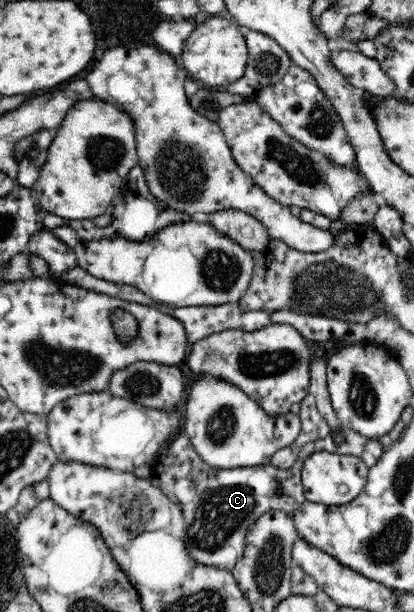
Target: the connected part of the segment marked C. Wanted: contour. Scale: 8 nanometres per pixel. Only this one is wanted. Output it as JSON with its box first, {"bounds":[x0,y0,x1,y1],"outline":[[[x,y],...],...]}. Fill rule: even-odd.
{"bounds":[148,433,306,570],"outline":[[[184,433],[166,442],[149,467],[148,478],[152,485],[161,489],[164,495],[178,504],[183,511],[183,518],[186,519],[186,534],[183,541],[186,541],[189,554],[200,565],[231,570],[234,563],[242,557],[246,545],[244,535],[248,527],[262,513],[266,513],[268,509],[281,509],[294,515],[296,509],[306,501],[300,480],[300,469],[302,469],[300,461],[295,461],[288,469],[274,467],[271,463],[234,469],[214,469],[196,454],[192,442]],[[179,479],[190,481],[190,485],[196,491],[196,495],[190,501],[182,503],[178,499],[176,481]]]}

